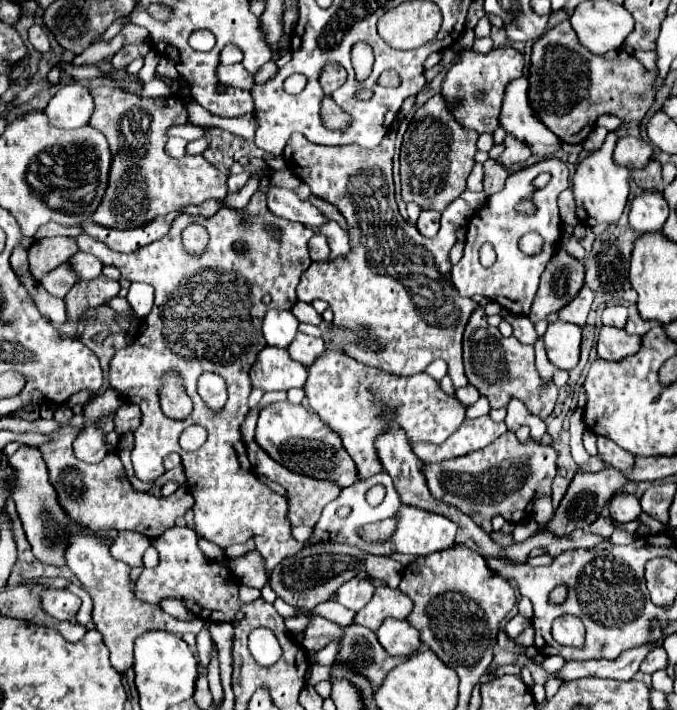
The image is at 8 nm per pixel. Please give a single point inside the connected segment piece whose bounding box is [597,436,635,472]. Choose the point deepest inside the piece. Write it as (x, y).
(612, 454)

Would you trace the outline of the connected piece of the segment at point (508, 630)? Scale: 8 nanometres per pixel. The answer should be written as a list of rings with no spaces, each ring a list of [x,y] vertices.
[[[520,614],[514,616],[505,626],[504,631],[511,639],[515,639],[528,625],[529,620]]]

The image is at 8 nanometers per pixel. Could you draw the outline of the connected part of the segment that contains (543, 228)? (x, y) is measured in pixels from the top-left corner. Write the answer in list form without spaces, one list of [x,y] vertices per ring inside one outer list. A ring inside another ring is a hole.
[[[553,156],[509,174],[509,178],[505,182],[505,188],[501,192],[489,196],[487,202],[483,204],[483,208],[479,208],[475,212],[475,216],[471,218],[471,222],[467,226],[465,254],[457,262],[457,266],[451,268],[451,282],[455,284],[459,296],[473,298],[475,294],[479,294],[479,296],[485,296],[493,302],[499,302],[509,312],[529,314],[531,302],[533,302],[533,298],[537,294],[537,288],[539,288],[539,276],[545,270],[545,264],[549,262],[549,258],[553,256],[555,244],[561,236],[557,196],[567,186],[569,186],[569,170],[567,170],[567,166],[561,158],[553,158]],[[541,172],[549,172],[551,180],[545,188],[539,190],[539,188],[533,186],[533,180]],[[523,196],[531,196],[537,202],[537,214],[535,216],[523,216],[523,214],[515,212],[515,204]],[[527,232],[537,232],[537,234],[543,236],[543,248],[535,256],[527,256],[519,250],[519,240]],[[485,242],[491,242],[495,246],[495,252],[497,252],[497,260],[489,268],[483,268],[481,262],[479,262],[479,248]]]

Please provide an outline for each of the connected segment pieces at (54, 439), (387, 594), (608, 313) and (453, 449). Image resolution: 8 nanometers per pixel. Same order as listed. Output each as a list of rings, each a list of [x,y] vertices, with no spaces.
[[[63,428],[51,434],[49,444],[39,446],[43,452],[43,460],[49,468],[49,480],[55,486],[59,502],[71,520],[89,528],[91,532],[135,530],[153,540],[171,526],[175,526],[175,520],[183,518],[191,510],[193,496],[187,492],[185,486],[179,486],[177,492],[169,498],[155,498],[149,492],[133,490],[127,480],[119,480],[123,464],[115,454],[109,454],[107,460],[99,464],[85,464],[77,460],[71,446],[77,432],[77,428]]]
[[[381,584],[375,588],[371,602],[355,614],[355,622],[375,632],[385,618],[391,616],[397,620],[405,620],[411,610],[413,602],[405,594]]]
[[[607,306],[607,308],[603,310],[601,320],[603,320],[603,324],[607,324],[607,326],[623,328],[625,322],[627,322],[627,314],[629,314],[629,310],[627,310],[625,306]]]
[[[481,416],[465,420],[461,428],[455,434],[451,434],[449,440],[445,440],[443,444],[411,444],[411,448],[423,464],[435,464],[485,448],[487,444],[497,440],[505,430],[505,424],[493,422],[491,416]]]

